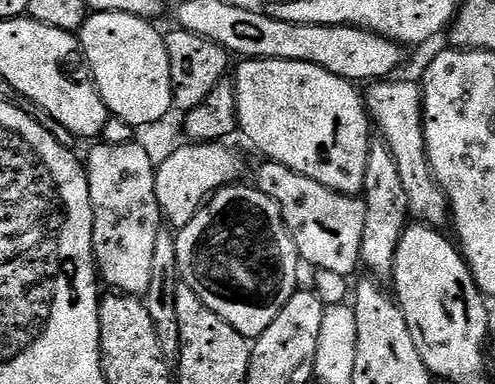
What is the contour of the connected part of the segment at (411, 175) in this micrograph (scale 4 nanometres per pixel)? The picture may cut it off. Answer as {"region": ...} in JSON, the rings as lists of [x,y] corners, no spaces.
{"region":[[[387,78],[369,85],[364,92],[364,107],[373,123],[382,131],[381,139],[392,150],[396,166],[400,169],[400,179],[408,194],[410,214],[415,221],[431,226],[447,223],[450,204],[446,194],[438,185],[438,179],[430,169],[430,159],[426,153],[426,139],[422,125],[422,90],[410,80]]]}

